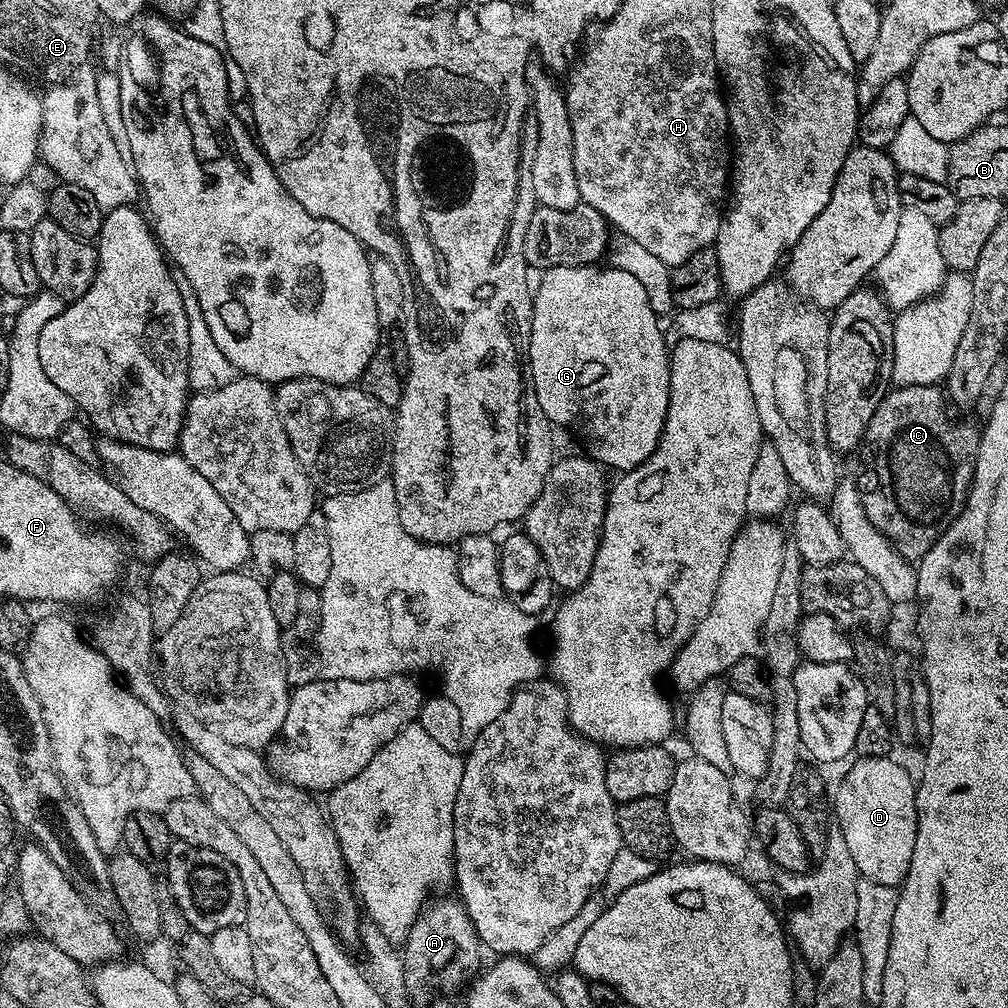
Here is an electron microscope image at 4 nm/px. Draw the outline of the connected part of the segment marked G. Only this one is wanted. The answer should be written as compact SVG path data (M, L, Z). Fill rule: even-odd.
M575 264L574 266L554 266L543 269L540 285L535 285L532 297L532 329L529 336L527 356L528 371L532 378L533 388L538 394L538 406L542 406L542 414L553 425L561 424L564 428L573 428L588 443L587 455L605 469L617 468L617 473L629 472L631 468L642 466L660 441L662 426L666 422L668 403L670 402L670 348L664 345L664 332L660 329L658 314L650 306L650 298L646 298L646 290L642 282L634 278L634 274L626 274L626 270L611 266L593 266L591 264Z

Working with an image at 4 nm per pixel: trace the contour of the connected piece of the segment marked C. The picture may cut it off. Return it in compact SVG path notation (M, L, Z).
M937 385L896 386L884 397L878 410L874 410L874 418L870 418L870 426L864 435L864 469L858 475L862 510L902 558L909 562L920 561L952 525L954 518L958 518L972 486L978 432L968 424L952 424L947 411L945 393Z

